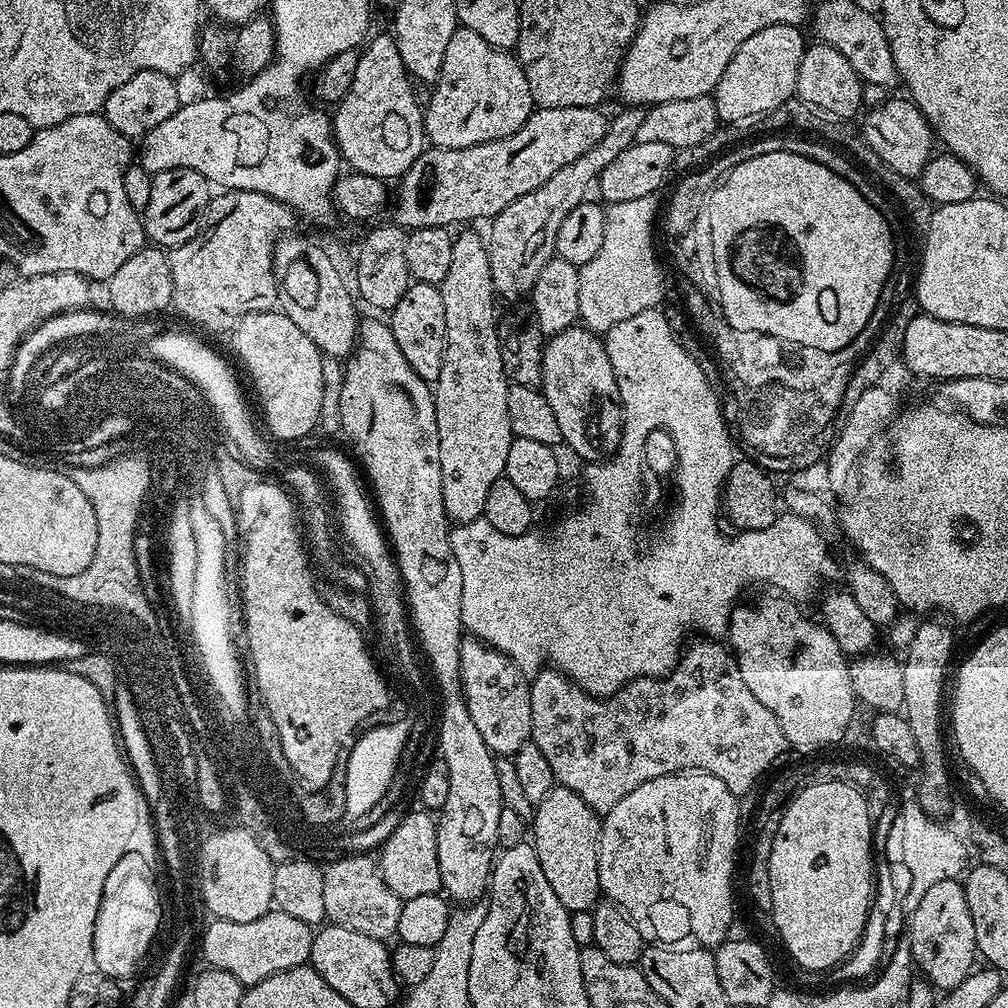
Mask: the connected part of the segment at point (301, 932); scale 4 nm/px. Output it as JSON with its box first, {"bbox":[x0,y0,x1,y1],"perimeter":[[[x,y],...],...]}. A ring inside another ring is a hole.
{"bbox":[202,910,313,986],"perimeter":[[[269,910],[262,914],[262,918],[254,918],[254,922],[213,919],[211,923],[202,932],[203,963],[234,974],[234,978],[238,978],[238,982],[245,986],[262,982],[267,976],[273,976],[282,970],[307,965],[312,955],[313,925],[279,910]]]}

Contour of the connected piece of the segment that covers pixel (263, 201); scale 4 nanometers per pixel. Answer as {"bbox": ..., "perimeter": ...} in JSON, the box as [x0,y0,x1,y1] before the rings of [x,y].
{"bbox":[168,190,298,333],"perimeter":[[[224,190],[219,194],[213,195],[212,202],[206,217],[208,225],[201,228],[200,233],[194,238],[190,238],[190,242],[186,242],[182,246],[171,249],[168,252],[168,261],[170,262],[170,274],[174,278],[174,294],[172,295],[172,308],[180,311],[186,319],[192,324],[197,324],[200,328],[205,328],[208,332],[224,332],[231,333],[236,327],[237,322],[246,314],[258,314],[259,312],[271,312],[277,307],[278,297],[276,295],[276,272],[272,269],[272,249],[274,247],[274,238],[281,234],[288,234],[293,231],[292,228],[298,221],[297,213],[287,208],[282,202],[278,202],[274,198],[270,198],[266,194],[258,194],[250,190]]]}

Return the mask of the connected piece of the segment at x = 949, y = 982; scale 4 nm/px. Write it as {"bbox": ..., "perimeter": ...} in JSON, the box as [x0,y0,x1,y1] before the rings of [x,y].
{"bbox":[906,879,978,990],"perimeter":[[[959,879],[938,882],[938,886],[926,890],[922,902],[918,902],[907,919],[906,939],[910,942],[912,963],[924,971],[923,979],[936,990],[951,990],[961,984],[978,960],[974,922],[970,922],[963,883]]]}

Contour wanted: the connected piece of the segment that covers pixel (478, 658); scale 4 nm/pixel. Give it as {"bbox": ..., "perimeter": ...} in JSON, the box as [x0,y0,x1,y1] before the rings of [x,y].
{"bbox":[458,638,532,757],"perimeter":[[[464,638],[458,650],[460,659],[460,691],[470,718],[474,718],[474,727],[482,734],[482,742],[496,756],[515,757],[516,751],[523,744],[529,743],[532,735],[532,715],[530,714],[530,684],[525,673],[521,672],[508,656],[504,656],[496,648],[475,638]]]}

